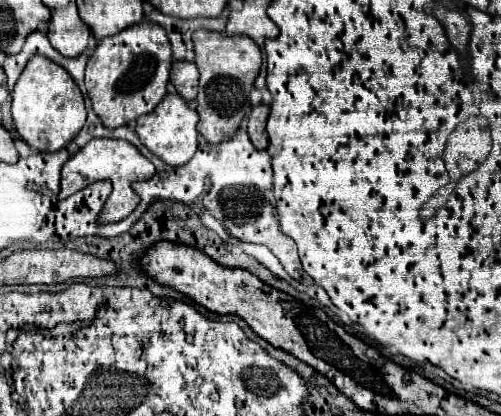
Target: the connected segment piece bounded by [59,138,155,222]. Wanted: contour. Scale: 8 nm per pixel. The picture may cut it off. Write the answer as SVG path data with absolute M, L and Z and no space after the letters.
M93 138L89 144L85 144L75 156L71 156L61 170L61 192L59 198L69 198L71 194L79 192L81 188L85 188L91 182L97 180L111 180L113 182L113 192L105 202L105 208L101 212L101 222L115 222L121 220L125 216L129 216L129 212L133 212L133 208L139 204L139 196L133 192L131 184L135 180L149 180L155 172L155 166L127 140L119 140L119 138Z

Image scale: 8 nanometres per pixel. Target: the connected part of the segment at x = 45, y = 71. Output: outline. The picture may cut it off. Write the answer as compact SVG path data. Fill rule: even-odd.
M31 56L13 88L13 122L21 138L39 152L57 152L65 148L87 120L85 98L65 68L57 68L45 56Z

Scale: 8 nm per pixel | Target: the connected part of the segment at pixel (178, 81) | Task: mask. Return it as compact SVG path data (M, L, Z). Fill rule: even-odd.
M175 60L171 66L171 84L175 86L177 94L183 96L187 102L191 102L197 96L199 86L199 70L195 62L187 60Z

